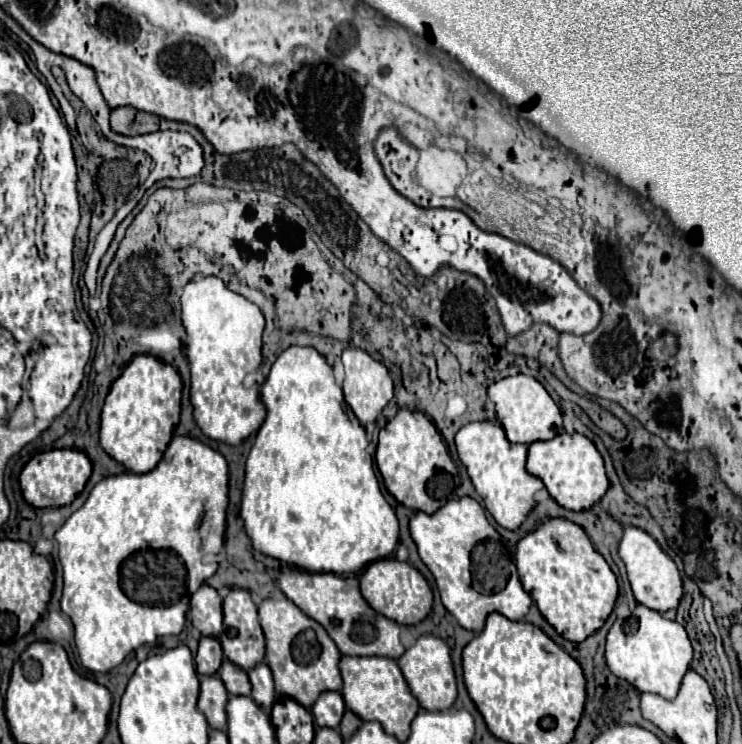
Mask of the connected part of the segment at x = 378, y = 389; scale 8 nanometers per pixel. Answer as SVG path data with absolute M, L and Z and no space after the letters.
M347 348L343 352L343 364L345 364L345 382L343 382L343 394L345 402L357 416L357 420L365 426L369 422L375 422L377 416L383 412L383 408L391 402L393 398L393 380L387 372L387 368L373 360L365 350L361 348Z

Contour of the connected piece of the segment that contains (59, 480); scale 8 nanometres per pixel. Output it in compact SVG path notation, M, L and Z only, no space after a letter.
M49 450L35 454L23 468L19 482L25 500L35 508L49 508L49 506L67 506L71 504L77 494L85 488L91 476L91 460L81 450Z

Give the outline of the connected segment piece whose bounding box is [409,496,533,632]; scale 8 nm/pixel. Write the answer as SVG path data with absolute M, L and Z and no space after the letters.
M465 496L461 500L449 500L435 514L417 512L409 526L421 560L435 576L443 606L465 630L481 632L485 628L485 618L491 612L499 612L509 620L525 618L533 600L519 582L505 540L489 524L485 510L477 500Z

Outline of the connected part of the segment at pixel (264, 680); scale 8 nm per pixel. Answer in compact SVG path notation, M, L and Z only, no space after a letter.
M265 662L257 664L253 670L249 670L249 680L253 686L251 698L255 704L269 716L273 702L275 702L275 686L273 686L273 674Z

